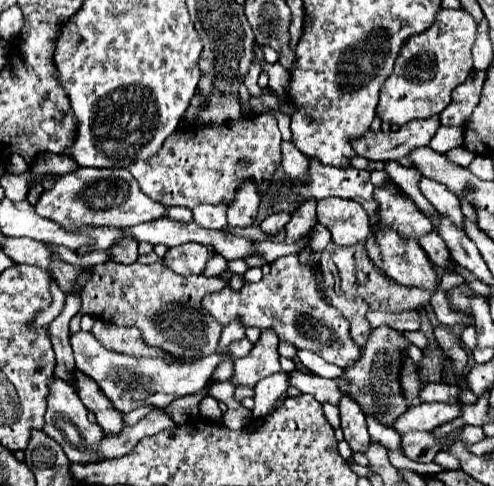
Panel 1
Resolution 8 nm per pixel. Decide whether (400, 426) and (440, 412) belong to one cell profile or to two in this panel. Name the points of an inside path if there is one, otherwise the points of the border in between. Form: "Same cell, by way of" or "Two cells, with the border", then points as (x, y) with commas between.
Same cell, by way of (438, 407)

